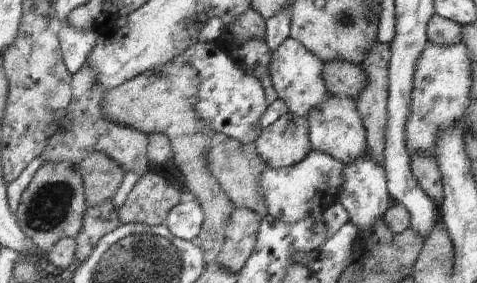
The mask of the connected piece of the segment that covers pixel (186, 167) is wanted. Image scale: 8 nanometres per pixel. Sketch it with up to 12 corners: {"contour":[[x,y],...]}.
{"contour":[[178,56],[109,89],[112,121],[169,137],[203,209],[206,267],[235,207],[207,166],[216,131]]}

